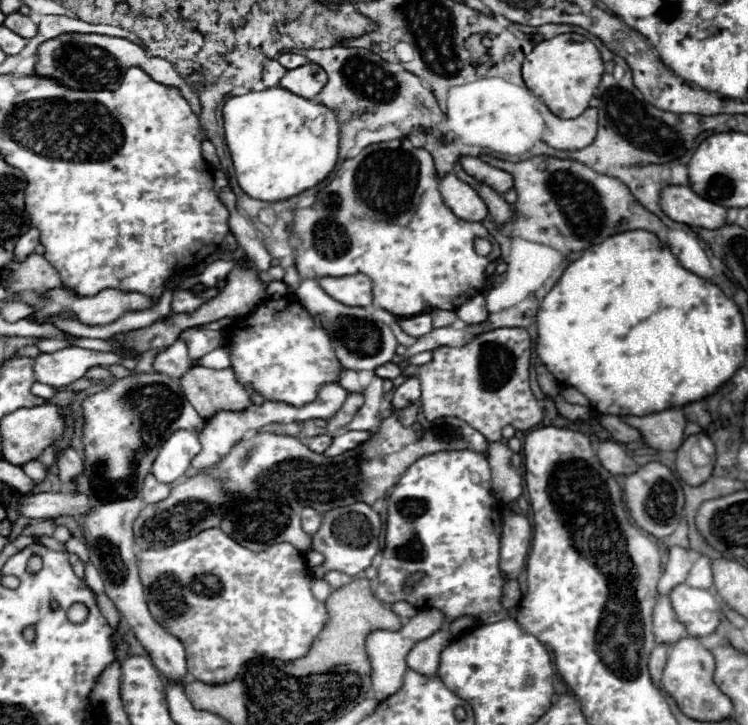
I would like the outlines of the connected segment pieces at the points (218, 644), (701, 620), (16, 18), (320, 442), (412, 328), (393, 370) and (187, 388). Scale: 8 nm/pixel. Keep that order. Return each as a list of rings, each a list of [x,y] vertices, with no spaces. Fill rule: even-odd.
[[[214,527],[214,529],[202,531],[202,533],[194,535],[194,537],[188,537],[186,541],[178,541],[178,543],[166,547],[166,549],[140,551],[138,553],[138,569],[140,569],[140,579],[142,579],[142,585],[144,585],[144,593],[146,593],[146,601],[148,601],[148,609],[152,613],[152,617],[162,625],[162,629],[166,629],[170,635],[174,635],[176,639],[182,641],[182,645],[186,649],[188,673],[194,679],[198,679],[198,681],[202,681],[206,685],[224,685],[224,683],[234,681],[236,675],[240,673],[242,665],[248,663],[250,659],[256,659],[256,657],[268,657],[268,659],[280,659],[280,661],[294,661],[294,659],[304,657],[310,651],[312,641],[318,637],[318,633],[328,623],[328,611],[326,611],[324,603],[318,601],[310,591],[312,573],[310,573],[310,569],[306,565],[306,559],[290,543],[276,543],[276,545],[270,545],[268,549],[264,549],[260,553],[254,553],[254,551],[238,545],[234,539],[230,539],[226,533],[222,533],[220,529]]]
[[[680,583],[670,591],[670,603],[688,635],[708,637],[716,631],[720,623],[720,603],[712,591]]]
[[[10,13],[10,15],[6,15],[4,25],[6,25],[10,31],[18,33],[20,37],[34,37],[34,35],[36,35],[36,23],[34,23],[30,17],[20,15],[20,13]]]
[[[318,435],[318,437],[314,437],[314,439],[310,441],[310,445],[308,445],[308,447],[310,447],[314,453],[324,453],[324,451],[328,449],[330,441],[332,441],[332,437],[330,437],[330,435]]]
[[[420,313],[414,317],[400,317],[398,325],[404,333],[408,333],[412,337],[422,337],[428,331],[432,331],[432,319],[428,313]]]
[[[386,363],[386,365],[378,367],[374,373],[376,373],[378,377],[382,377],[382,379],[394,379],[394,377],[400,375],[400,367],[398,367],[396,363]]]
[[[192,367],[180,385],[200,417],[210,419],[220,411],[244,411],[252,401],[248,391],[238,385],[232,369]]]

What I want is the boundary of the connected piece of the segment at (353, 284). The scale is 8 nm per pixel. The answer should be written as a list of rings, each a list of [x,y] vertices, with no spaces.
[[[344,275],[344,277],[322,277],[318,279],[322,289],[336,301],[350,307],[368,307],[372,305],[372,281],[362,275]]]

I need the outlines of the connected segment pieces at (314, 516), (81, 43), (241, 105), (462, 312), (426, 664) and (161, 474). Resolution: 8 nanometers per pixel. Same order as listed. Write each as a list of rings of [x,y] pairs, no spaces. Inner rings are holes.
[[[310,507],[302,509],[302,529],[308,535],[314,535],[318,531],[320,523],[322,523],[322,515],[316,509],[310,509]]]
[[[66,33],[54,39],[44,41],[38,47],[38,61],[34,65],[34,75],[38,77],[48,77],[58,83],[62,83],[68,89],[80,89],[80,91],[114,91],[120,85],[120,79],[124,77],[126,69],[130,67],[140,67],[146,71],[154,81],[164,83],[164,85],[174,85],[182,91],[186,97],[188,105],[196,115],[200,115],[200,101],[198,95],[188,87],[188,83],[174,71],[174,67],[158,57],[148,57],[146,51],[120,37],[108,37],[108,35],[82,35],[82,33]]]
[[[280,85],[264,89],[264,91],[248,91],[244,95],[230,97],[224,103],[222,115],[224,115],[226,145],[228,145],[232,161],[234,161],[238,185],[242,187],[244,193],[248,193],[254,199],[282,201],[282,199],[294,197],[294,195],[314,187],[322,179],[326,179],[328,173],[336,165],[340,125],[338,125],[334,111],[326,109],[320,103],[294,95],[292,91],[288,91]]]
[[[476,295],[476,297],[468,299],[468,301],[456,311],[456,315],[458,315],[464,323],[482,323],[482,321],[486,321],[488,311],[486,311],[484,295]]]
[[[440,629],[438,633],[434,633],[432,637],[418,641],[410,655],[408,655],[408,667],[426,675],[426,677],[434,677],[438,671],[438,663],[440,663],[440,653],[442,649],[450,643],[452,633],[448,629]]]
[[[174,431],[170,439],[164,443],[160,455],[152,465],[152,475],[162,483],[174,483],[180,479],[194,455],[200,453],[200,441],[196,433],[190,431]]]

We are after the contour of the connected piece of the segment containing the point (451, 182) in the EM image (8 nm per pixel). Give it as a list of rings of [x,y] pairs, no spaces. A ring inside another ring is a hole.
[[[446,173],[438,183],[440,195],[446,207],[464,221],[484,221],[488,217],[488,207],[480,199],[480,195],[464,181],[460,181],[454,173]]]

